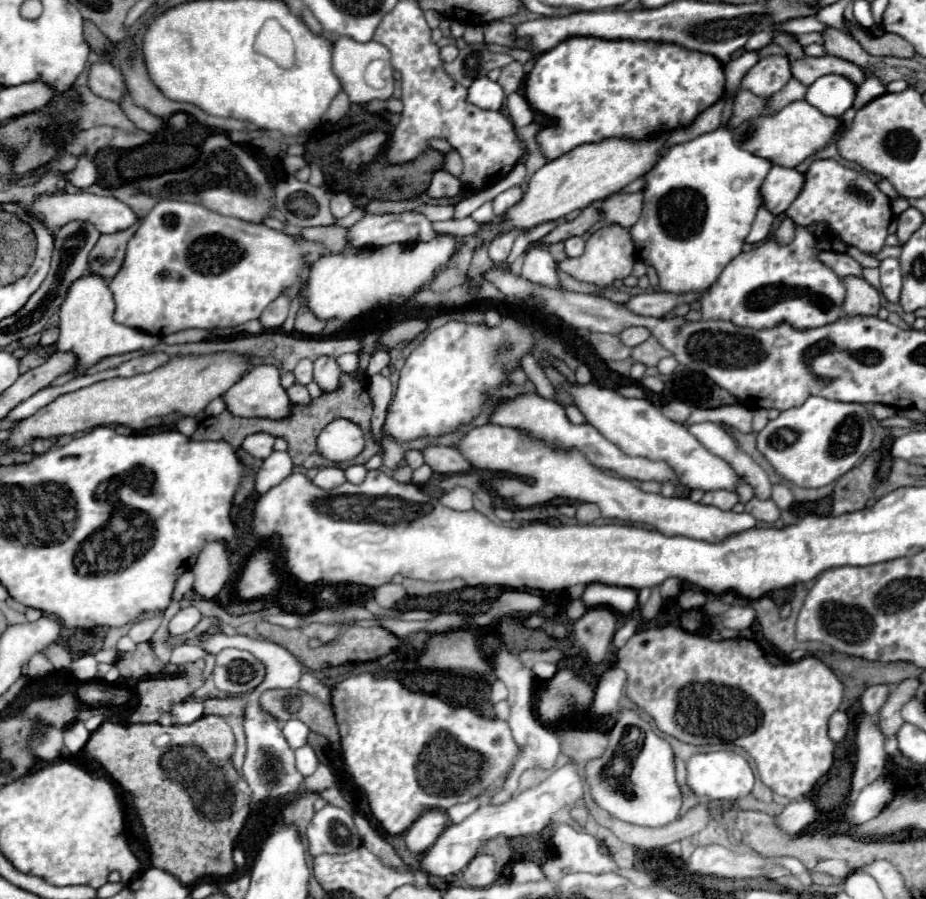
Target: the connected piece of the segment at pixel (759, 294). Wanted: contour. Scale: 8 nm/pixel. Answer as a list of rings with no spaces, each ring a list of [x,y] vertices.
[[[797,226],[795,240],[787,246],[765,240],[741,252],[725,266],[709,296],[701,298],[701,318],[731,320],[745,328],[773,328],[779,322],[789,322],[793,328],[817,328],[839,320],[845,286],[835,272],[817,260],[817,254],[815,236],[803,226]]]

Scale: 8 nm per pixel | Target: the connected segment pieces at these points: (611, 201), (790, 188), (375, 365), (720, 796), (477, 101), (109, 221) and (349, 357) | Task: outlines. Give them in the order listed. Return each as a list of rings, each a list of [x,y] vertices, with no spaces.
[[[643,192],[611,194],[601,202],[599,208],[603,210],[603,222],[621,224],[625,228],[633,226],[641,216],[641,202],[643,202]]]
[[[773,166],[761,188],[767,210],[773,212],[775,216],[785,212],[791,206],[791,202],[799,196],[799,192],[803,190],[803,184],[805,184],[805,176],[799,170]]]
[[[381,348],[377,350],[373,356],[371,356],[371,362],[367,366],[367,374],[373,376],[373,374],[379,374],[385,366],[389,366],[389,352],[387,348]]]
[[[719,750],[719,752],[707,752],[707,754],[695,754],[687,762],[687,784],[699,796],[701,800],[729,800],[735,802],[739,798],[745,798],[755,782],[753,770],[749,762],[733,752],[733,750]]]
[[[477,78],[469,88],[467,100],[485,110],[499,110],[503,106],[505,94],[497,82],[489,78]]]
[[[57,192],[57,194],[43,194],[35,200],[35,204],[29,208],[31,214],[39,216],[49,228],[59,228],[61,224],[67,224],[69,220],[89,220],[93,224],[97,224],[97,228],[101,230],[101,234],[115,234],[121,230],[131,228],[139,216],[123,202],[115,200],[115,198],[107,198],[107,196],[95,196],[95,194],[67,194],[67,192]]]
[[[341,354],[337,358],[337,364],[341,368],[341,372],[347,372],[347,374],[359,374],[359,358],[357,354]]]

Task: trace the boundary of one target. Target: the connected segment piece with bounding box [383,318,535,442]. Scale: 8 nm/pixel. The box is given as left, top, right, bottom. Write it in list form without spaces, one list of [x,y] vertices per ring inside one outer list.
[[[505,318],[495,328],[451,320],[429,332],[401,370],[399,388],[383,430],[395,440],[407,442],[419,436],[435,438],[471,422],[499,384],[507,382],[505,370],[517,366],[521,356],[531,352],[533,342],[535,330],[517,318]]]

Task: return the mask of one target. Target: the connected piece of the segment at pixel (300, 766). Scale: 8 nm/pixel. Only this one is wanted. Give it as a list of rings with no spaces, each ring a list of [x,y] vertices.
[[[305,745],[295,751],[296,767],[298,771],[305,771],[304,781],[307,776],[311,776],[321,763],[315,751],[310,745]]]

